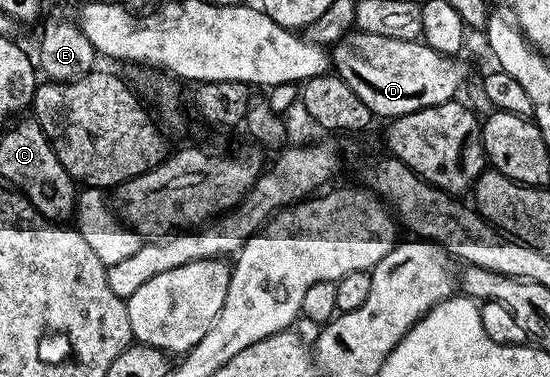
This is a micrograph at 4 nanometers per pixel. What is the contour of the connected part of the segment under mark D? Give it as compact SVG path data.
M353 30L347 36L337 40L330 52L330 64L335 75L342 77L346 86L370 106L373 117L395 118L414 114L414 110L422 110L430 106L444 104L447 100L457 99L460 87L468 76L468 68L455 55L434 50L420 40L399 40L398 38L382 38L382 34L366 34Z

